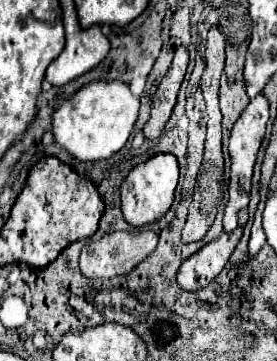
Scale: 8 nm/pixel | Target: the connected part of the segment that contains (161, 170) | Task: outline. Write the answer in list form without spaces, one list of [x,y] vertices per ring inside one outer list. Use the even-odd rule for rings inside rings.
[[[156,154],[144,164],[138,164],[134,170],[130,170],[130,174],[124,178],[120,186],[120,208],[124,220],[130,226],[144,226],[162,218],[174,200],[176,184],[178,184],[178,162],[172,154]]]

